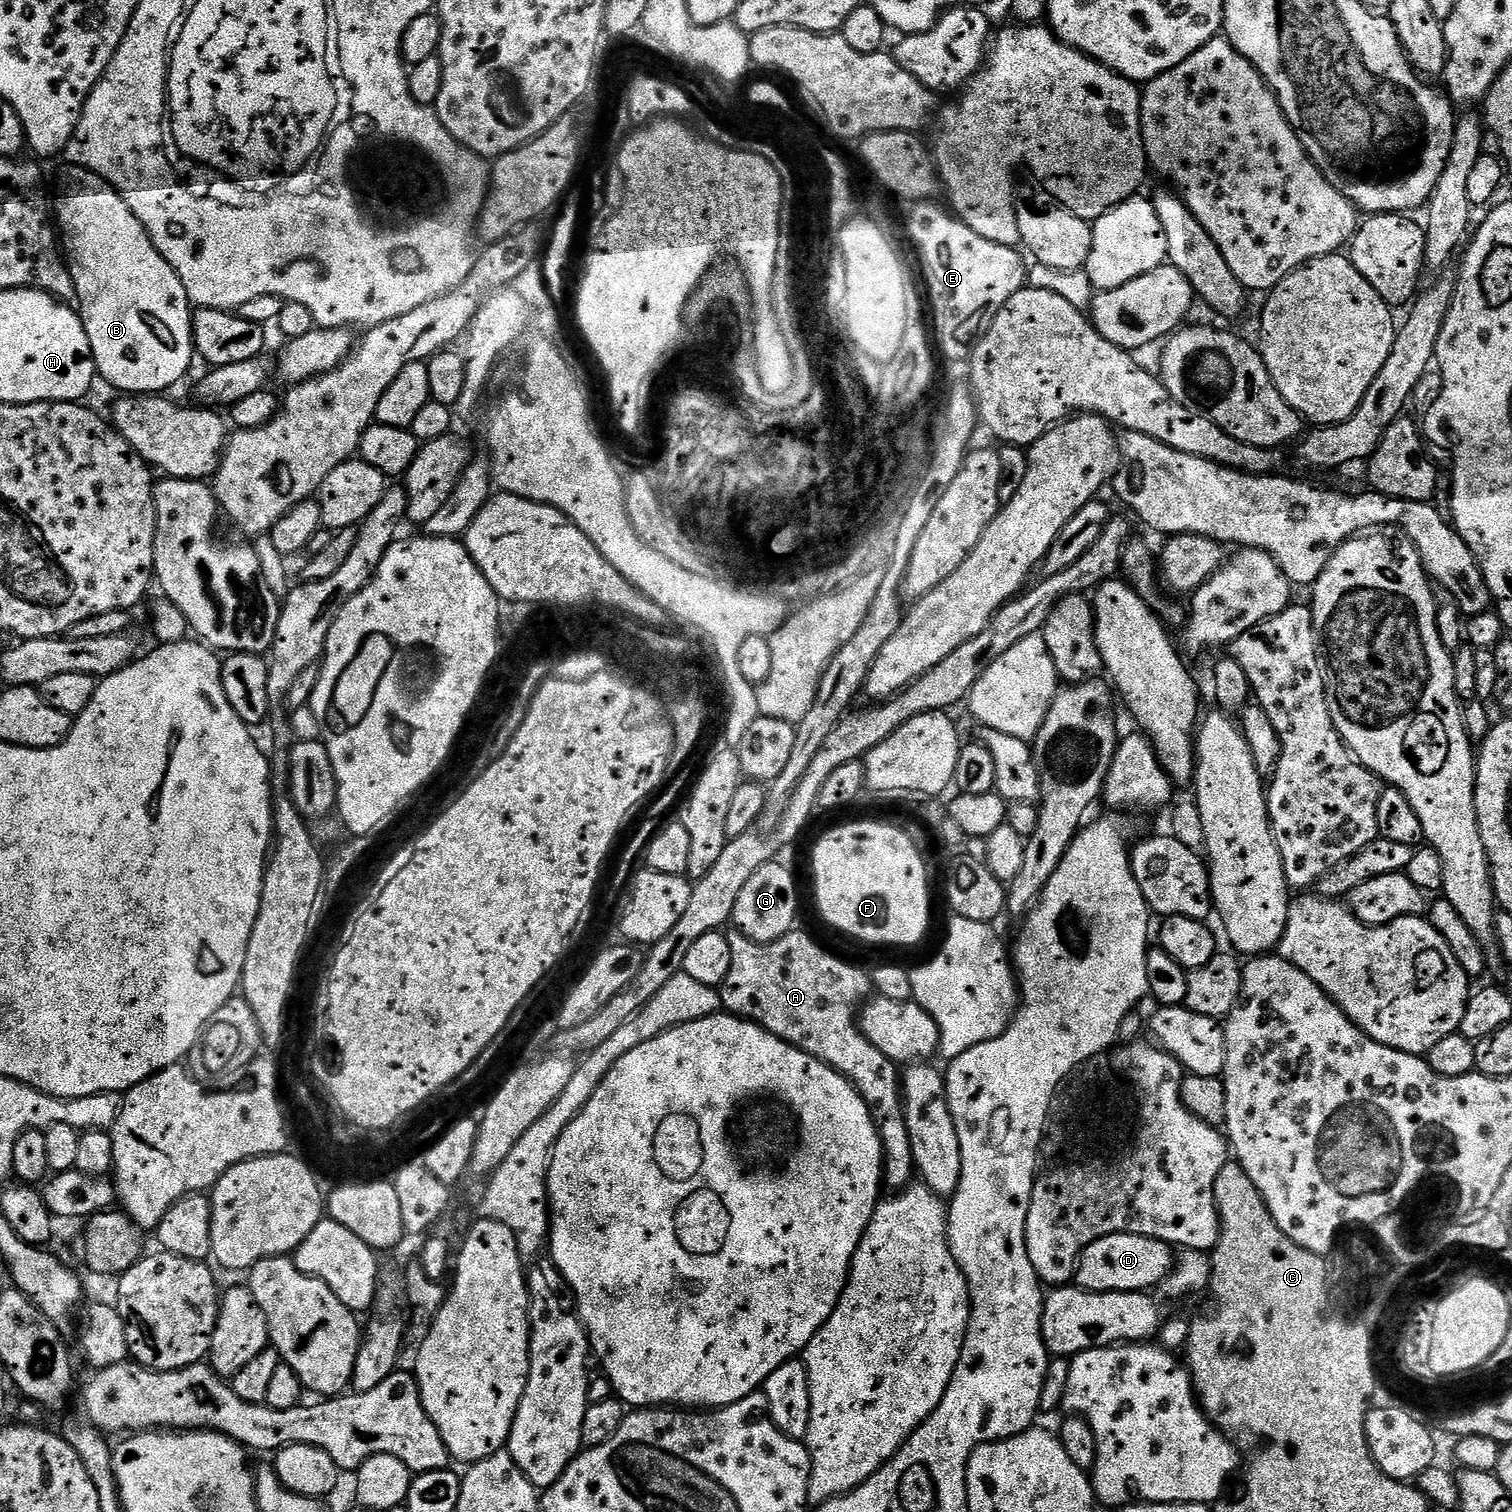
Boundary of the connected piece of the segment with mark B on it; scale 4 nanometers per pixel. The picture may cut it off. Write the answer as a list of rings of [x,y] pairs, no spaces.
[[[72,166],[67,170],[69,172],[60,180],[60,193],[54,196],[54,224],[62,237],[62,248],[66,253],[68,272],[72,275],[74,290],[76,291],[74,300],[78,305],[80,320],[86,330],[86,338],[90,338],[92,357],[96,363],[99,379],[101,381],[124,380],[125,386],[128,387],[125,389],[128,390],[164,390],[160,388],[168,388],[171,386],[172,380],[182,379],[187,374],[192,360],[194,361],[194,345],[192,342],[192,314],[194,308],[186,294],[186,286],[182,286],[182,278],[178,278],[178,274],[174,274],[170,262],[166,262],[166,258],[162,258],[162,254],[158,254],[158,250],[146,234],[142,222],[138,222],[138,218],[134,218],[130,206],[126,206],[126,202],[115,188],[91,175],[84,168]]]

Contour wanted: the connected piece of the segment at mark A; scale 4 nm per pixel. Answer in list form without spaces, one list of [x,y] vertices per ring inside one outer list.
[[[739,930],[729,931],[727,938],[732,961],[730,974],[726,974],[724,983],[718,988],[721,1005],[731,1015],[751,1020],[770,1034],[782,1038],[787,1044],[824,1061],[836,1072],[843,1074],[856,1087],[858,1094],[872,1111],[872,1119],[878,1122],[880,1141],[884,1147],[883,1183],[887,1187],[889,1184],[892,1190],[905,1187],[913,1179],[914,1165],[902,1107],[902,1076],[897,1065],[865,1038],[858,1023],[858,1013],[873,991],[869,973],[839,960],[834,953],[827,952],[814,937],[799,930],[787,932],[782,938],[769,944],[758,944],[743,936]]]

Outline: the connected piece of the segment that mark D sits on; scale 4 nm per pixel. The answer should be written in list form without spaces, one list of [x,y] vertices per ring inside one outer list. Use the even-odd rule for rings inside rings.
[[[1114,1234],[1086,1246],[1076,1261],[1075,1283],[1085,1292],[1144,1292],[1163,1285],[1174,1267],[1174,1252],[1161,1240],[1134,1234]]]

